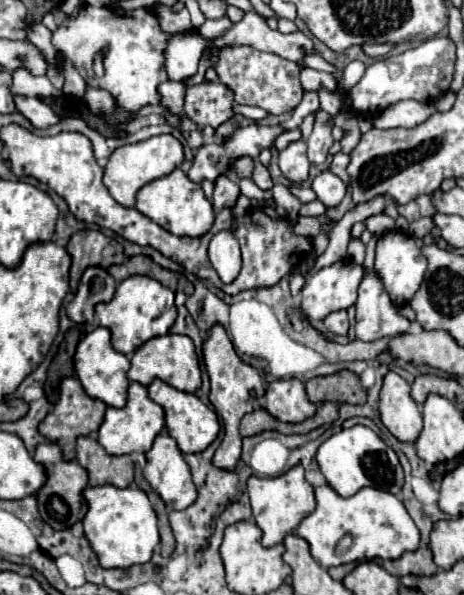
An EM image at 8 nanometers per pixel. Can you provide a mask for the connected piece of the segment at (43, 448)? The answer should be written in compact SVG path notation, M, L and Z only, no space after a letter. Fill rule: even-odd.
M40 443L36 447L34 459L38 463L42 463L46 469L46 483L42 485L42 489L36 495L38 511L40 511L42 519L52 529L58 529L58 531L72 527L76 521L82 521L88 511L88 505L82 497L82 491L88 485L88 475L84 471L84 467L80 467L80 463L76 463L76 461L66 461L62 457L62 451L54 443Z

